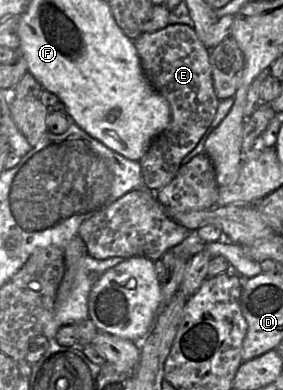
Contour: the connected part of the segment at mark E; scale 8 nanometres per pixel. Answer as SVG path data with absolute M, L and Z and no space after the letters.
M183 24L168 25L153 33L142 33L134 40L134 45L146 77L153 87L166 98L171 107L169 125L153 139L149 149L139 161L143 176L142 188L156 193L175 178L183 158L198 145L216 115L220 100L214 91L210 50L199 40L193 27Z

